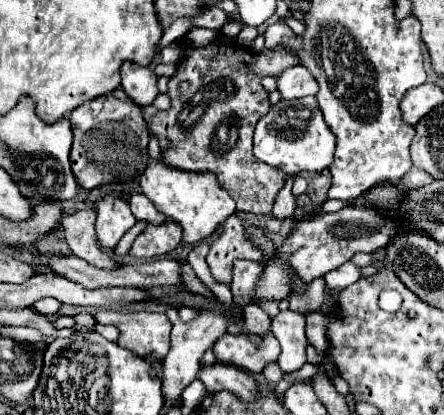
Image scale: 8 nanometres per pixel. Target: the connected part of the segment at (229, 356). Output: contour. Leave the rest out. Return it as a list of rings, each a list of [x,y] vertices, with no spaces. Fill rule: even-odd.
[[[225,335],[213,345],[217,361],[245,369],[249,373],[261,373],[269,363],[279,359],[281,347],[275,337],[265,337],[259,343],[247,335]]]

